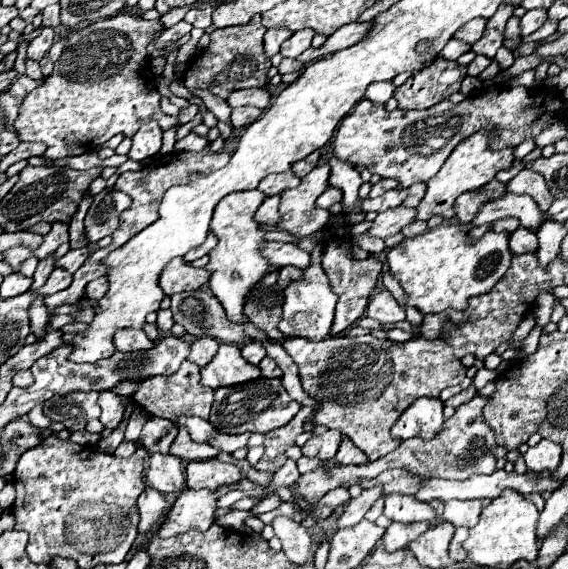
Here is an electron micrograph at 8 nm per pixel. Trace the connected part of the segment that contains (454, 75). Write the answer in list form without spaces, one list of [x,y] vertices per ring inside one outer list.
[[[439,55],[429,67],[423,67],[397,87],[393,97],[397,99],[399,109],[427,109],[457,93],[463,79],[465,67]]]

